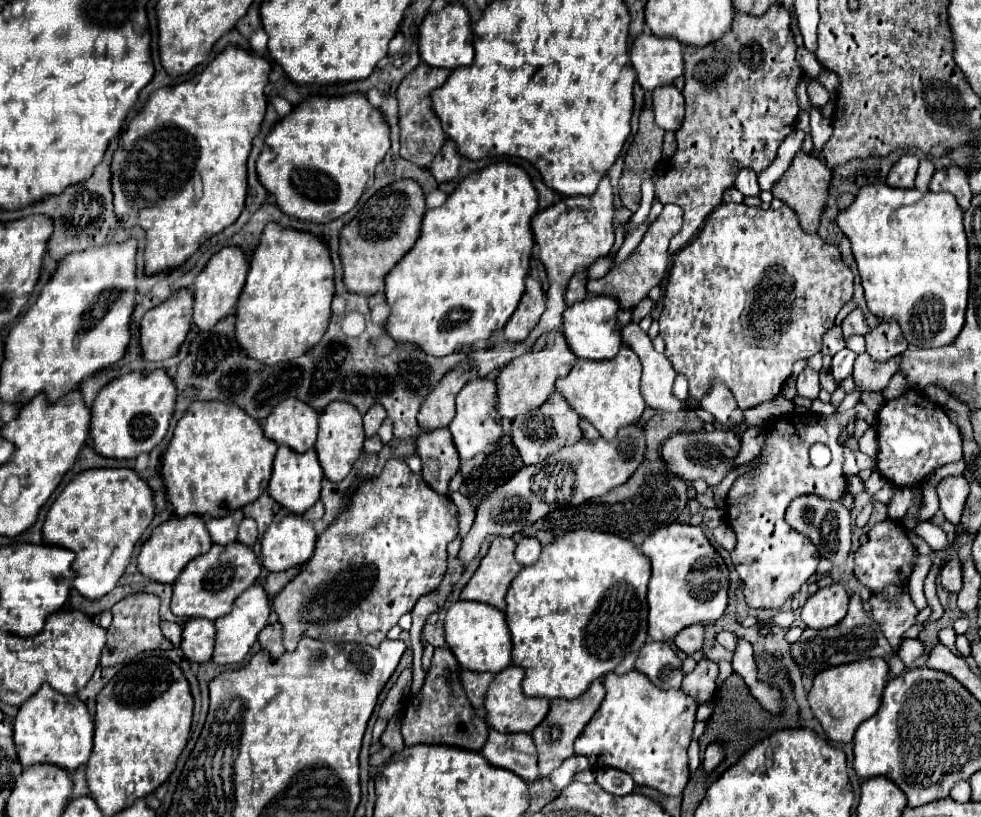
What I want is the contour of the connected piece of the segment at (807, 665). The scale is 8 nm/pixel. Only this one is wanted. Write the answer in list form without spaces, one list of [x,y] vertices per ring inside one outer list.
[[[851,594],[851,604],[849,604],[849,612],[847,616],[825,630],[803,630],[801,640],[797,644],[791,646],[791,656],[793,660],[801,666],[803,674],[807,676],[815,676],[817,672],[831,668],[831,666],[839,666],[845,662],[855,662],[855,660],[863,660],[863,658],[887,658],[893,656],[895,652],[891,652],[891,646],[887,644],[887,638],[883,636],[879,624],[875,624],[875,620],[871,620],[871,616],[867,616],[867,612],[863,612],[863,600],[859,594]]]

